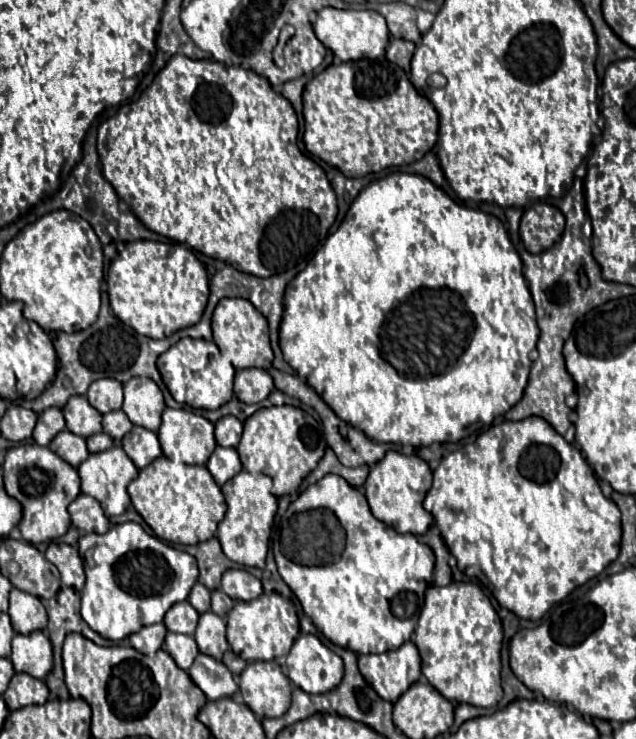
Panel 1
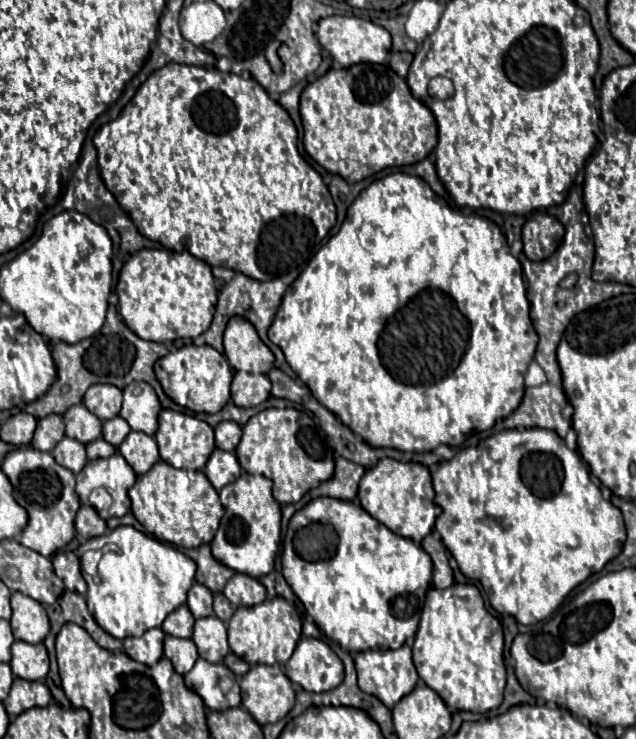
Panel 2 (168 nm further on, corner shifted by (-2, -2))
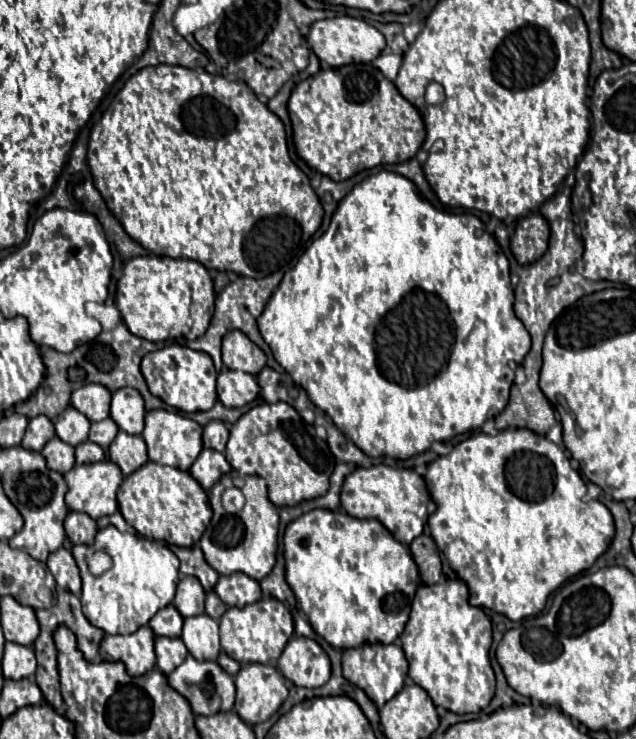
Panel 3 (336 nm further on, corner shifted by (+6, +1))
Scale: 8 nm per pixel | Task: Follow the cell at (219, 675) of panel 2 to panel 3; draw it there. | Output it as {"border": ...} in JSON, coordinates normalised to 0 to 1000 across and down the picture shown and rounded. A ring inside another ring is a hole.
{"border":[[[302,888],[289,893],[270,912],[264,912],[264,923],[274,934],[280,934],[302,955],[305,966],[340,966],[352,961],[365,961],[368,955],[368,920],[358,909],[352,909],[343,896],[311,896]]]}

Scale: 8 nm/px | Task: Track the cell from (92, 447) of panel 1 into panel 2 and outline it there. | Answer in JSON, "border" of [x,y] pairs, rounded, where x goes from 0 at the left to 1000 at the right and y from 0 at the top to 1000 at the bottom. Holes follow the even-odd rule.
{"border":[[[151,594],[151,597],[138,599],[135,610],[138,610],[138,621],[142,624],[145,621],[157,621],[157,618],[173,618],[176,613],[182,613],[182,608],[173,599],[167,599],[164,594]]]}

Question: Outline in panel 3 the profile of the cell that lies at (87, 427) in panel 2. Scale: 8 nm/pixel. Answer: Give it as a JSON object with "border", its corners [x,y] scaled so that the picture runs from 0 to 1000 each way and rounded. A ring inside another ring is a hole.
{"border":[[[107,549],[88,566],[88,590],[113,604],[135,598],[138,582],[142,582],[142,568],[129,558],[123,558],[116,549]]]}

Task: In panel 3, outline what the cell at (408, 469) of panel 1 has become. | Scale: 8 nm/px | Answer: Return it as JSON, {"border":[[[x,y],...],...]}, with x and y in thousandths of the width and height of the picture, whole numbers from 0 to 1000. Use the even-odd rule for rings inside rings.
{"border":[[[594,628],[580,633],[561,632],[553,641],[547,641],[541,650],[541,663],[535,666],[535,677],[544,696],[601,706],[626,733],[642,739],[654,725],[665,721],[673,701],[670,682],[676,677],[676,668],[667,647],[649,635]]]}

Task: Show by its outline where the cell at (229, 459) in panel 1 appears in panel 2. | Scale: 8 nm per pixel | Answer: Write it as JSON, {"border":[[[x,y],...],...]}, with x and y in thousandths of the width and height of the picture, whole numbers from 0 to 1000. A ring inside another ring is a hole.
{"border":[[[336,608],[336,613],[330,616],[324,632],[321,632],[321,643],[330,648],[330,654],[336,656],[340,664],[346,664],[352,656],[371,651],[371,645],[377,645],[381,632],[371,621],[368,613],[349,610],[349,608]]]}

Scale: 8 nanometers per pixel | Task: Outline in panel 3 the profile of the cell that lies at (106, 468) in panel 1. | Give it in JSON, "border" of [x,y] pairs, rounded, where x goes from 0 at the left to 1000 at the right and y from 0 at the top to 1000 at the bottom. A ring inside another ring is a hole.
{"border":[[[173,622],[116,631],[101,641],[107,652],[104,682],[110,691],[135,693],[142,701],[173,698],[186,690],[182,663],[192,652],[189,633]]]}

